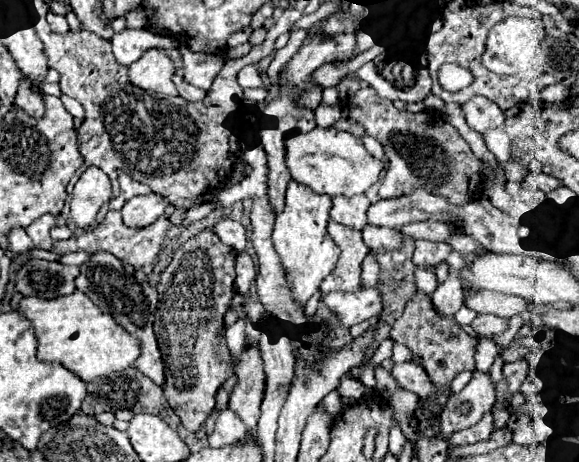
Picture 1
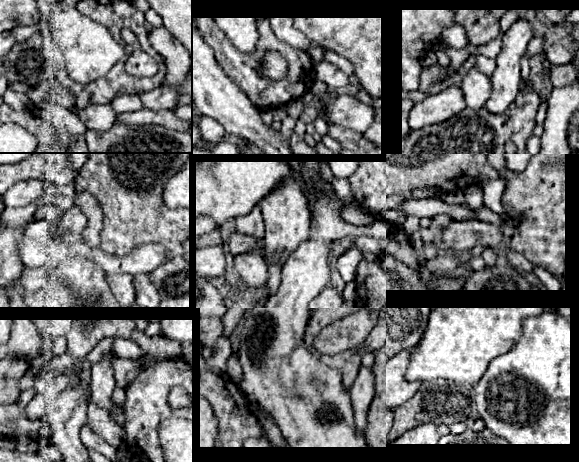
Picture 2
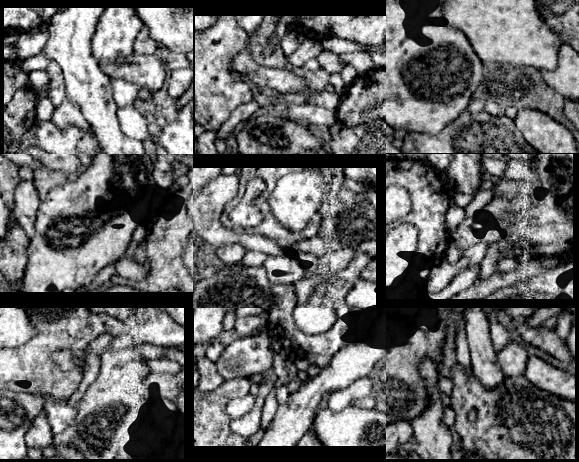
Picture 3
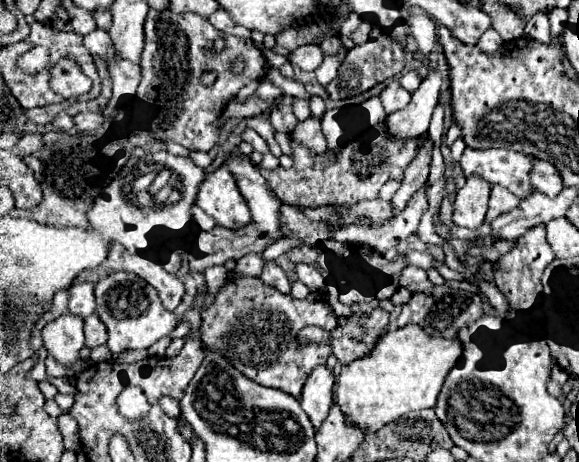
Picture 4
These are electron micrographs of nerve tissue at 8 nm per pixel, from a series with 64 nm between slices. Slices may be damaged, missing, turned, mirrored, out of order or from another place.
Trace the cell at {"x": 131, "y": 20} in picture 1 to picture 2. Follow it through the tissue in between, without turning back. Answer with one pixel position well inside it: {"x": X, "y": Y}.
{"x": 455, "y": 37}

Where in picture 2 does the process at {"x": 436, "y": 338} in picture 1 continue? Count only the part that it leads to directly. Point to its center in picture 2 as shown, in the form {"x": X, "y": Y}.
{"x": 125, "y": 371}

